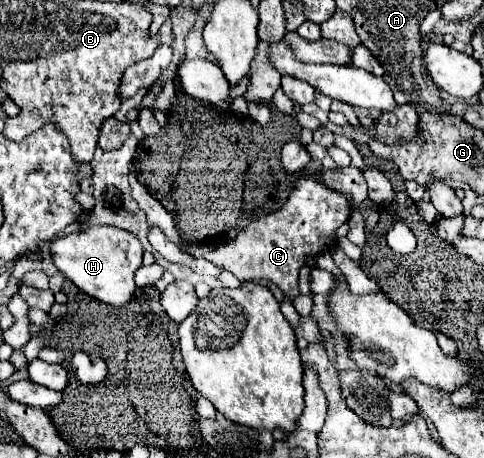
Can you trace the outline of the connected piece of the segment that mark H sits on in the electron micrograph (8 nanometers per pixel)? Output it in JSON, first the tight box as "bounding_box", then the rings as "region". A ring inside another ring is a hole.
{"bounding_box":[51,225,143,307],"region":[[[95,225],[87,227],[79,233],[71,233],[67,237],[59,237],[51,243],[51,257],[55,267],[71,279],[83,293],[89,297],[113,305],[123,307],[131,301],[137,285],[135,285],[135,269],[141,267],[143,249],[139,239],[123,229]]]}

